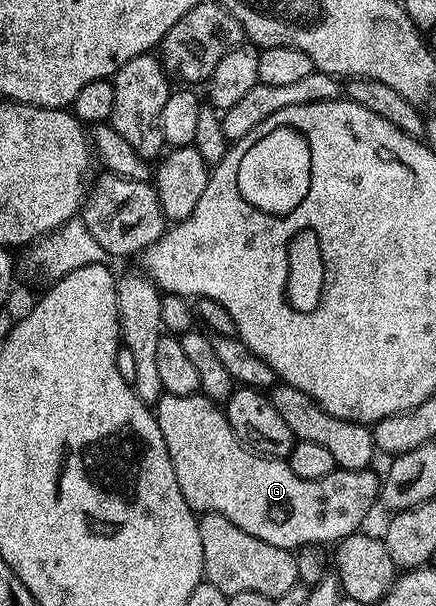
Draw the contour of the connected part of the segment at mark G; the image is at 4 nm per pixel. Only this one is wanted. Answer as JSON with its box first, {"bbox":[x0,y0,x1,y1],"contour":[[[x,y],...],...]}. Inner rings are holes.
{"bbox":[153,394,381,550],"contour":[[[163,394],[158,397],[157,401],[159,401],[159,405],[154,405],[153,408],[155,418],[159,422],[159,429],[167,443],[167,449],[169,450],[171,461],[177,474],[177,482],[181,486],[181,490],[185,494],[189,506],[199,514],[206,514],[208,512],[221,514],[225,518],[229,518],[229,522],[233,522],[238,528],[245,530],[245,534],[253,534],[257,538],[269,542],[269,546],[281,546],[282,548],[295,550],[304,548],[306,544],[334,545],[336,542],[344,540],[346,536],[356,535],[362,529],[359,527],[362,526],[363,519],[370,514],[371,507],[377,504],[377,501],[380,499],[381,476],[378,471],[375,473],[375,470],[336,470],[320,480],[310,480],[304,476],[293,474],[290,463],[286,459],[264,456],[244,444],[240,440],[239,435],[235,433],[233,426],[228,422],[226,411],[216,401],[202,394],[196,394],[194,396],[169,396]]]}

